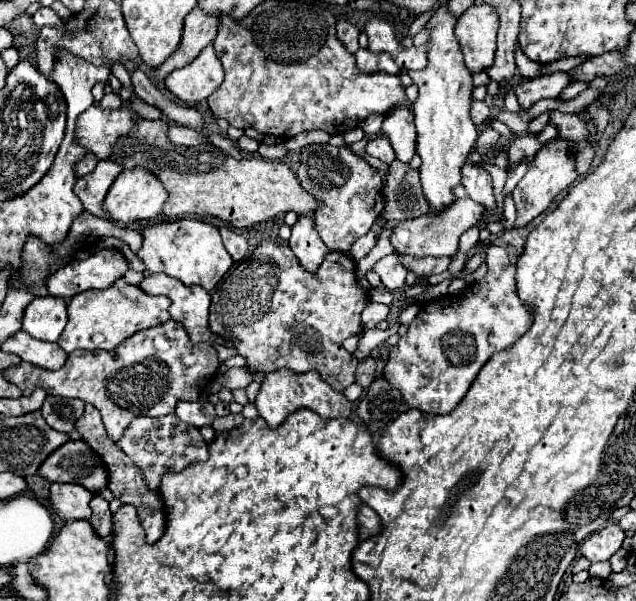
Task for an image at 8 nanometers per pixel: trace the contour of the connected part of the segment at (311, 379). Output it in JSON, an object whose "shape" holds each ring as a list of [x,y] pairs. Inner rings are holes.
{"shape":[[[276,370],[270,372],[264,382],[262,388],[256,396],[256,410],[258,414],[268,422],[270,428],[278,428],[292,412],[300,410],[300,408],[308,408],[312,412],[316,412],[320,418],[348,418],[352,414],[352,402],[348,402],[344,398],[344,394],[332,390],[316,370],[310,370],[306,374],[294,374],[290,370]]]}

